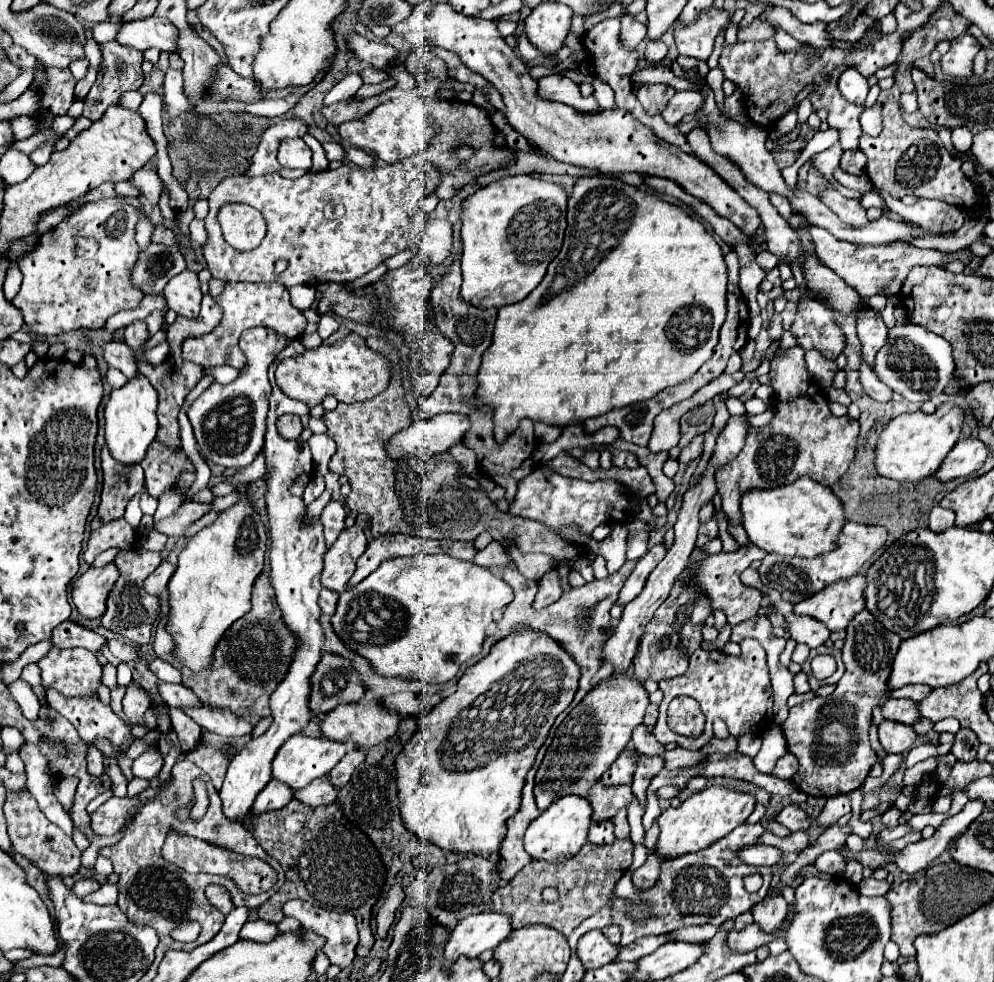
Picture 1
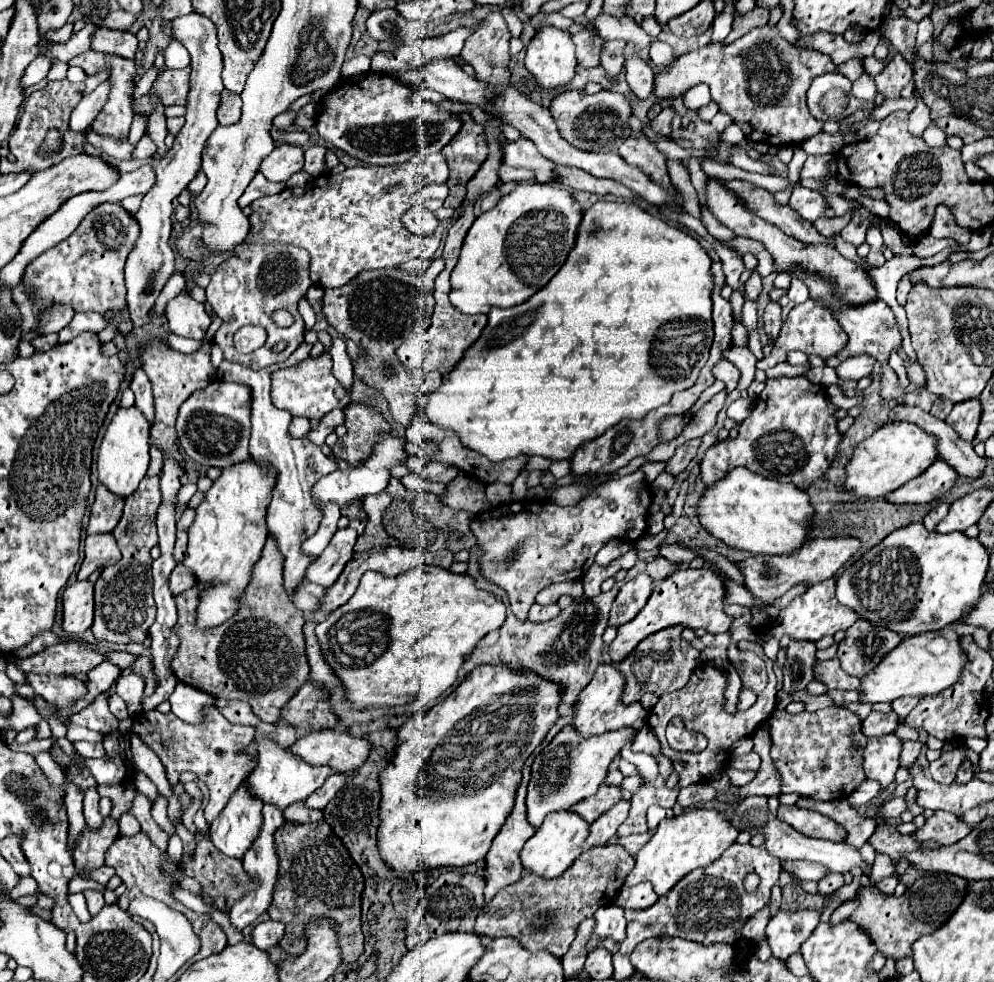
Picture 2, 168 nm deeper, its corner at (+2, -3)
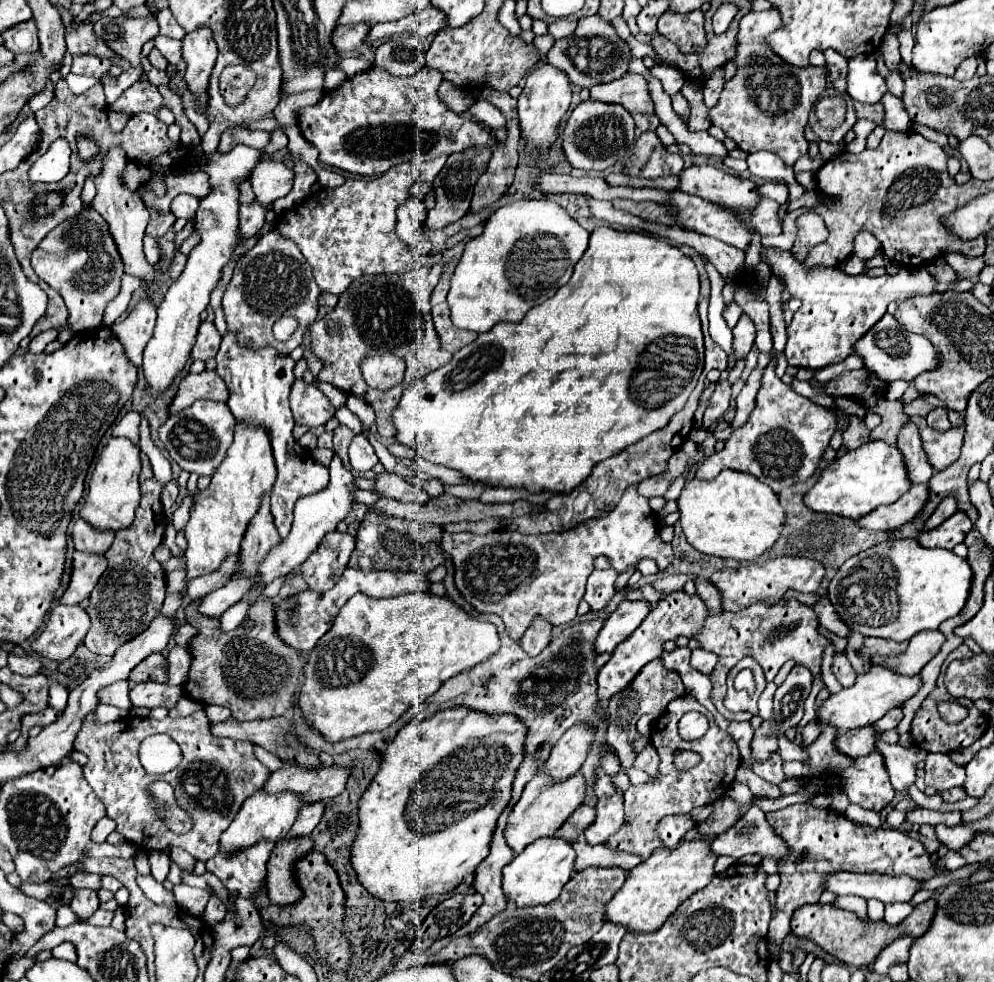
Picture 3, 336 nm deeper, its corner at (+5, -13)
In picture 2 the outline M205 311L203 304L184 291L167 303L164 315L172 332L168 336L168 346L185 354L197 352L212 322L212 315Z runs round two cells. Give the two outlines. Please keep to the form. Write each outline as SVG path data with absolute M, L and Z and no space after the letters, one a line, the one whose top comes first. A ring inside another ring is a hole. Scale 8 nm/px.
M181 291L167 303L164 315L173 334L201 341L212 322L212 315L205 311L203 304L195 301L189 293Z
M173 333L168 336L168 346L185 354L194 354L201 348L201 345L201 341L195 341L192 338L181 337Z

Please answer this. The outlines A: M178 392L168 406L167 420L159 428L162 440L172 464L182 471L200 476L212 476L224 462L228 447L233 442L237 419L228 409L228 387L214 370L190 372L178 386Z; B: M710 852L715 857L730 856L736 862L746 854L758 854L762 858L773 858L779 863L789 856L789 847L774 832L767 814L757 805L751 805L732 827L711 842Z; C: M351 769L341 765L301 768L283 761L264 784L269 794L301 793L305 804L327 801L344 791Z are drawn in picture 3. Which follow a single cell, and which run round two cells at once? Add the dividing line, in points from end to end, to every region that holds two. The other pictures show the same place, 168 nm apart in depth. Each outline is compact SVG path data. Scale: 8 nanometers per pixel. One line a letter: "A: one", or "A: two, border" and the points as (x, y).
A: two, border (226, 402), (201, 398), (169, 417)
B: one
C: one

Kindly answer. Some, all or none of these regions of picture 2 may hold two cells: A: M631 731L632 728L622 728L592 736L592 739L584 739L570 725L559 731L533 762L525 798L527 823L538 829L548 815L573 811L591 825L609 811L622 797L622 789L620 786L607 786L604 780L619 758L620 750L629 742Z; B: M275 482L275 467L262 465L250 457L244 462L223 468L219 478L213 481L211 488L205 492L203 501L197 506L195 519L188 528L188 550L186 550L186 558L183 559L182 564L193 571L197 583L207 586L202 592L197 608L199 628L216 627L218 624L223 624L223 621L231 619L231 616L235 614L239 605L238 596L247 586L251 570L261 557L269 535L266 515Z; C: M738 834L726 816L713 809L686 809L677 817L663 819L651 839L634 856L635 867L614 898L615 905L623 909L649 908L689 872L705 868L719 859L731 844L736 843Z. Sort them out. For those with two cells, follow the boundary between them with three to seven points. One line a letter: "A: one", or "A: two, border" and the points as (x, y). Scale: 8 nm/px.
A: two, border (603, 783), (593, 795), (581, 799), (570, 810)
B: one
C: two, border (624, 887), (633, 886), (640, 882), (648, 882), (658, 898)

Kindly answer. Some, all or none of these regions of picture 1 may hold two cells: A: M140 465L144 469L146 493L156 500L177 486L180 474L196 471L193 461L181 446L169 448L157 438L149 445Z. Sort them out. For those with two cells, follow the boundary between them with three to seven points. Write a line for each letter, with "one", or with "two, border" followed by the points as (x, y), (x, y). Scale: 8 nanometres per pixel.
A: one

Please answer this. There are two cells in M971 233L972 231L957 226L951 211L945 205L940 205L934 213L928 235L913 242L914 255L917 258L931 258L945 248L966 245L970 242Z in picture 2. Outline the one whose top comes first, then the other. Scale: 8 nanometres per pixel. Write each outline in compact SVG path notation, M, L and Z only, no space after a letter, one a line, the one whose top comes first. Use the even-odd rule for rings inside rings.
M940 205L934 213L928 235L935 239L951 239L959 245L966 245L970 242L971 233L972 231L957 226L952 219L951 211L945 205Z
M923 235L919 241L913 242L914 255L917 258L931 258L948 247L958 247L958 242L951 239L935 239L930 235Z

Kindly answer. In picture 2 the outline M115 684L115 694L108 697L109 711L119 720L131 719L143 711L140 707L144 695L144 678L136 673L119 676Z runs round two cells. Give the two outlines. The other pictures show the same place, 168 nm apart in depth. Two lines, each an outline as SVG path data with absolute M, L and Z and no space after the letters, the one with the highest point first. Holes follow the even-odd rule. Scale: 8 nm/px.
M136 673L119 676L115 684L115 693L125 701L130 718L143 711L140 707L141 697L144 695L144 678Z
M117 693L108 697L109 711L119 720L131 719L125 701Z

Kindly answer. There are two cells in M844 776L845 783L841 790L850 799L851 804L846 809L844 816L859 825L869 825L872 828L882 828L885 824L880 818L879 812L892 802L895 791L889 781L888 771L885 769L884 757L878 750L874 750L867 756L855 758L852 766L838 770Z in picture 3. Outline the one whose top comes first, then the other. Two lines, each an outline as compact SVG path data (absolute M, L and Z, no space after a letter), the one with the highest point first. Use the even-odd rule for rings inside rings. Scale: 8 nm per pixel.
M878 750L855 758L852 766L838 770L844 776L841 790L852 804L881 812L895 797L895 791L885 769L884 757Z
M850 804L846 809L844 816L859 825L869 825L872 828L882 828L885 824L880 818L880 814L875 810L868 810L855 804Z

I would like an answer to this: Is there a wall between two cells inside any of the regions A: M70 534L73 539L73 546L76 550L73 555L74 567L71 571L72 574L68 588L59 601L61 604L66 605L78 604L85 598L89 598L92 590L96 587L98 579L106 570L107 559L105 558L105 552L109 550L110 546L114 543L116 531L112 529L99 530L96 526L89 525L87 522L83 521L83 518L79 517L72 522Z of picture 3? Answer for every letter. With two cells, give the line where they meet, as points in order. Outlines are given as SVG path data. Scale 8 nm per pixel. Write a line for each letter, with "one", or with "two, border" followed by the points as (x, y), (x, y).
A: two, border (76, 551), (90, 552), (104, 554)

